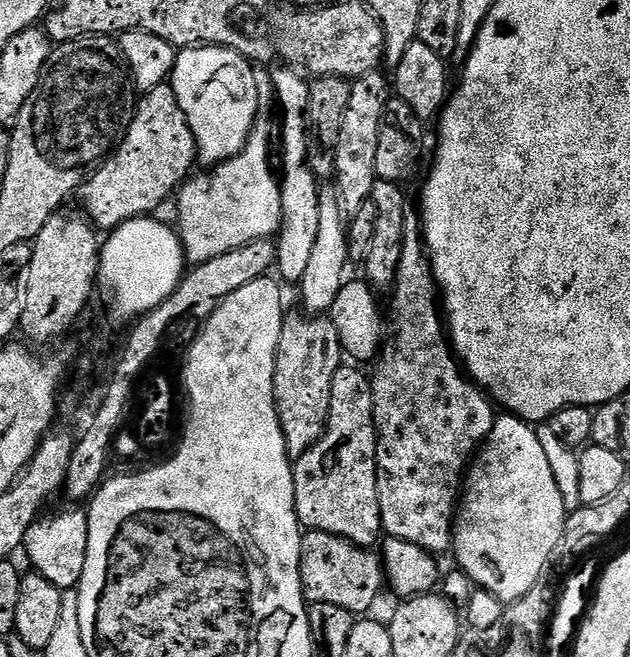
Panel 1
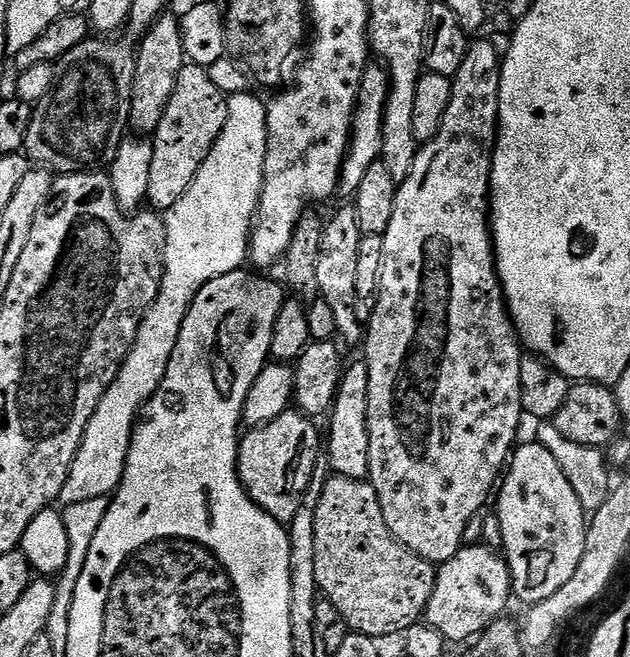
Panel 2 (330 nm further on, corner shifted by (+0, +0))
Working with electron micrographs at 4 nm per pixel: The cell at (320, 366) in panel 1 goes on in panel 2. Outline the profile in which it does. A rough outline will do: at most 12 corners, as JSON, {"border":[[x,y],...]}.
{"border":[[299,410],[245,431],[236,463],[248,497],[292,523],[322,459]]}

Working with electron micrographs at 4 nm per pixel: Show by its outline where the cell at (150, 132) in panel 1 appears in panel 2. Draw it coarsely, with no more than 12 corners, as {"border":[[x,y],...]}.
{"border":[[185,63],[151,137],[147,203],[190,190],[227,117],[208,69]]}

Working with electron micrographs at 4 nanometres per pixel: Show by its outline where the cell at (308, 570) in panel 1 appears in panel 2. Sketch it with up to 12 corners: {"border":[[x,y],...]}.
{"border":[[329,475],[314,578],[355,635],[423,617],[437,565],[367,479]]}

